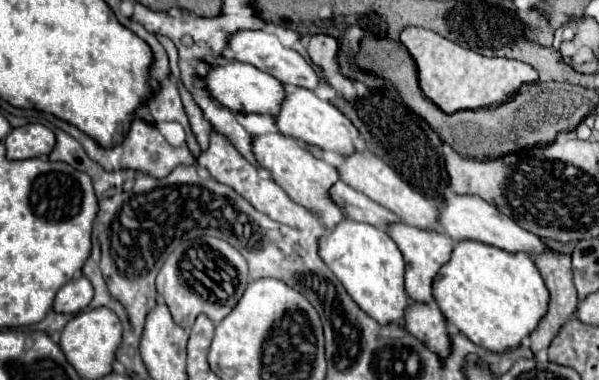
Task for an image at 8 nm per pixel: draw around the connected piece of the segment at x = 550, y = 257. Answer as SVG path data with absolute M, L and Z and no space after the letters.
M543 251L543 253L537 253L533 255L533 261L551 293L551 299L549 299L549 309L547 309L547 315L539 321L539 327L529 335L531 339L531 351L533 353L539 353L541 349L549 347L551 339L559 333L559 329L563 327L563 323L567 321L567 317L571 317L577 309L577 303L579 303L579 297L577 297L577 291L575 291L575 285L573 285L573 277L571 277L571 257L567 253L559 253L559 251Z

